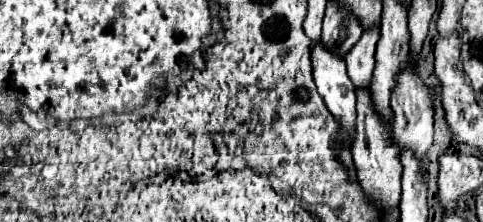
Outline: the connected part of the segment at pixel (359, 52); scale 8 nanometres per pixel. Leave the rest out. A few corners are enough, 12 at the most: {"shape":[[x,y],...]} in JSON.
{"shape":[[370,29],[346,55],[356,89],[368,89],[380,29]]}

